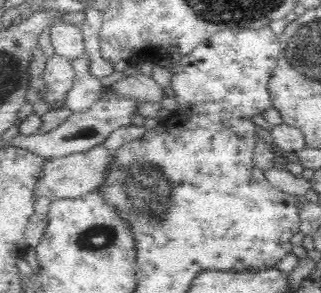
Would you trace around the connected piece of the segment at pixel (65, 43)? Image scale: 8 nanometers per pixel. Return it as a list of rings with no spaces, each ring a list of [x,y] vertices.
[[[59,21],[52,24],[50,36],[54,52],[68,59],[74,59],[81,51],[83,45],[83,33],[80,27],[72,23]]]

